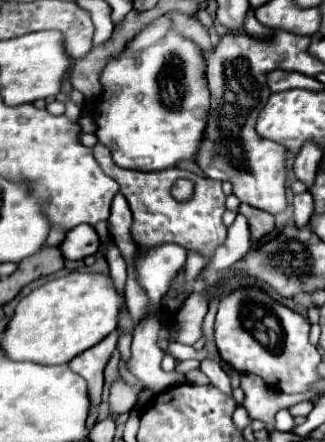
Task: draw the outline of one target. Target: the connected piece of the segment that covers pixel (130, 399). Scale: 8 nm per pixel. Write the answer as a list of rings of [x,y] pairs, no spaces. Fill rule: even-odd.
[[[123,380],[115,382],[115,386],[111,388],[111,396],[109,396],[109,406],[113,414],[123,414],[123,412],[131,412],[133,404],[137,400],[137,392],[141,390],[141,386],[127,386]]]

